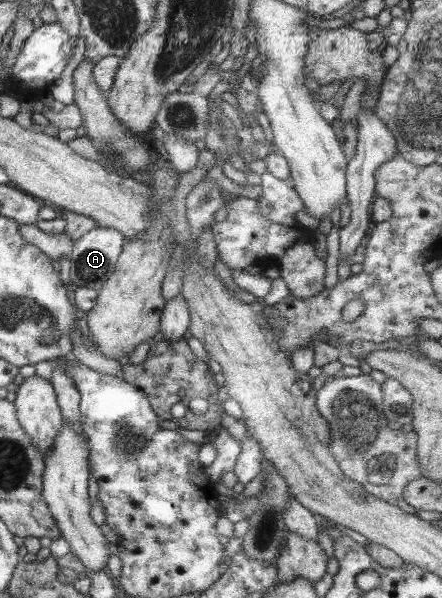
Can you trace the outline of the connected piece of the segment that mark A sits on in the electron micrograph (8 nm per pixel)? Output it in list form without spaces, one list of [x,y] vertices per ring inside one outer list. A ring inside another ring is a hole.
[[[94,227],[74,242],[70,280],[80,288],[99,291],[116,270],[125,236],[115,228]]]

